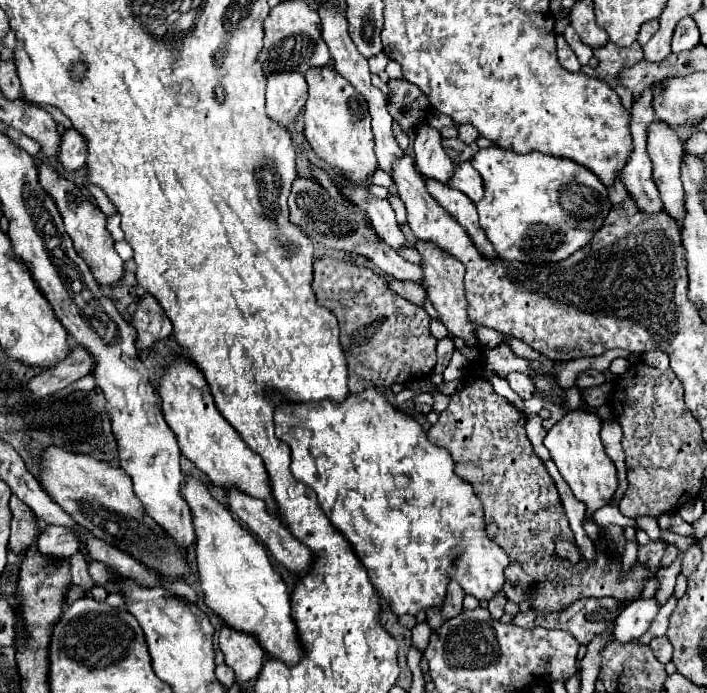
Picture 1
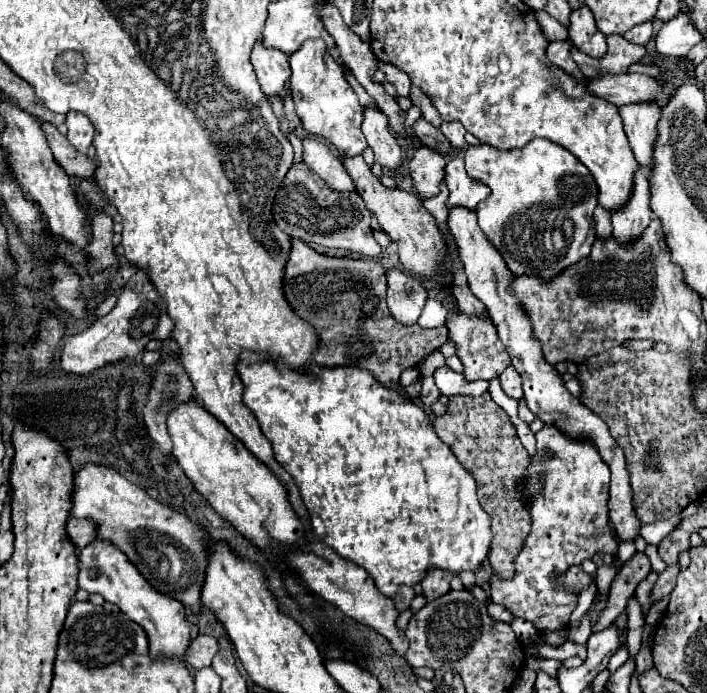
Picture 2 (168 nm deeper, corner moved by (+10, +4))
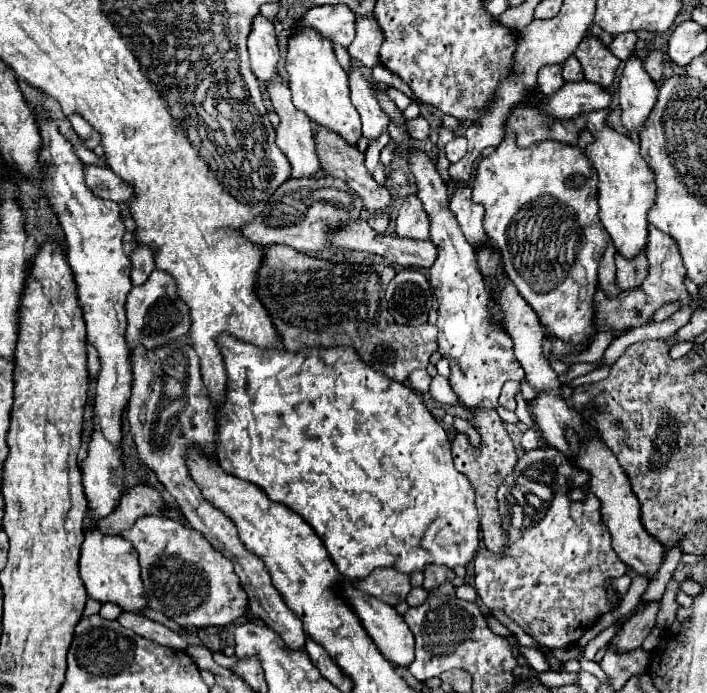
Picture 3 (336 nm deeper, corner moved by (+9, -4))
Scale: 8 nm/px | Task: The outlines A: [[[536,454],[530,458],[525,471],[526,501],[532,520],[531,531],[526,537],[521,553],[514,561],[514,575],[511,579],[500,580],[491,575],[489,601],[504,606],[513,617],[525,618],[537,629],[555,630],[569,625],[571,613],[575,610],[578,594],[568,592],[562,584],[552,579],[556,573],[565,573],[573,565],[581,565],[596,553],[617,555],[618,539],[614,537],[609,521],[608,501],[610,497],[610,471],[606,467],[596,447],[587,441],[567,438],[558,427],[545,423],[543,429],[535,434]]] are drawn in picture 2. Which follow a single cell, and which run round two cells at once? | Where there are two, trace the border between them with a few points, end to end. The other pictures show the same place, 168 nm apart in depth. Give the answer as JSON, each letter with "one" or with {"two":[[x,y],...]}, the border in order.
{"A":"one"}

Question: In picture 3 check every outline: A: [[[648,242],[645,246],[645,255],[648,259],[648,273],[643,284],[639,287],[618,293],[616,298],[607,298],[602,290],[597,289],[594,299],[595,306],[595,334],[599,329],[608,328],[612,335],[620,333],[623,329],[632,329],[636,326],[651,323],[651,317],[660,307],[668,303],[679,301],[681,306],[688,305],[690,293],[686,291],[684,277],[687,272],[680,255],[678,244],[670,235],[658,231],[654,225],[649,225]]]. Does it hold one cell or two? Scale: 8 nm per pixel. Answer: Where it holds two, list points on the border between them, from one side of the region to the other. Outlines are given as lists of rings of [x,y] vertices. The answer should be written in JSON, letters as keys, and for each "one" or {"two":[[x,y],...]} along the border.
{"A":"one"}

